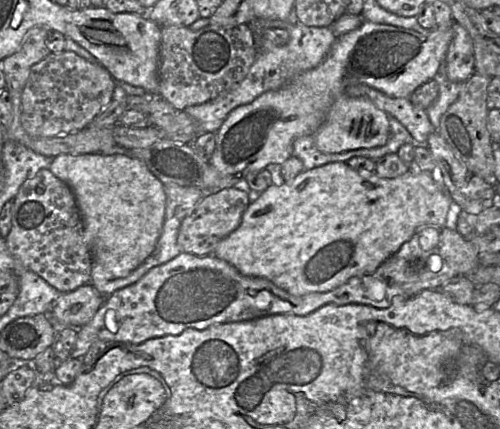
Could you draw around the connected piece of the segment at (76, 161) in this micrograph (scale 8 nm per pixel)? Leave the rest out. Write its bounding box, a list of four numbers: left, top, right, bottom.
[49,154,166,280]

